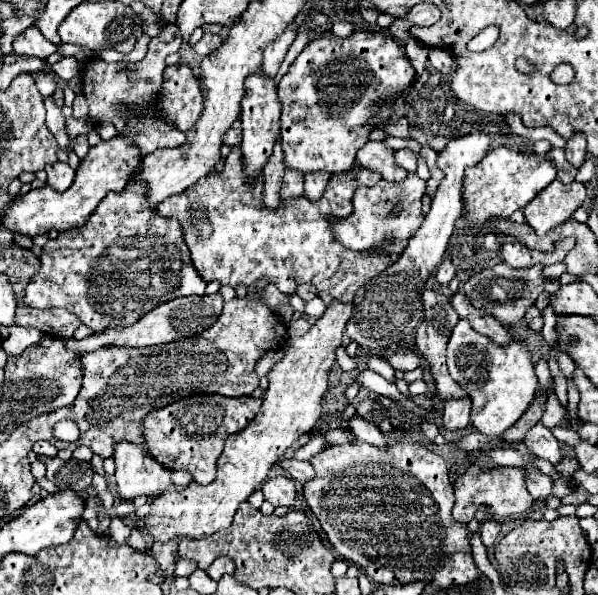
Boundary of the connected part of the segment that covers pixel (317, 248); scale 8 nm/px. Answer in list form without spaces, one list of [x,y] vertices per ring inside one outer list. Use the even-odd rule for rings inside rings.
[[[233,147],[225,159],[223,171],[209,173],[203,181],[199,181],[199,185],[187,189],[181,197],[163,201],[163,205],[157,205],[157,213],[161,217],[173,217],[181,223],[191,261],[207,283],[221,281],[221,285],[251,287],[259,279],[267,279],[277,285],[279,291],[289,295],[295,293],[297,285],[313,283],[325,305],[329,305],[331,299],[347,303],[353,301],[359,287],[391,265],[383,259],[383,255],[373,259],[369,257],[369,251],[343,249],[331,237],[331,215],[343,217],[351,213],[351,197],[355,189],[359,185],[373,185],[379,181],[377,173],[359,165],[355,167],[359,171],[357,175],[347,171],[331,177],[327,193],[323,193],[323,201],[307,201],[305,197],[297,197],[281,201],[277,211],[267,211],[261,201],[261,177],[253,181],[253,187],[247,185],[241,171],[239,147]]]

